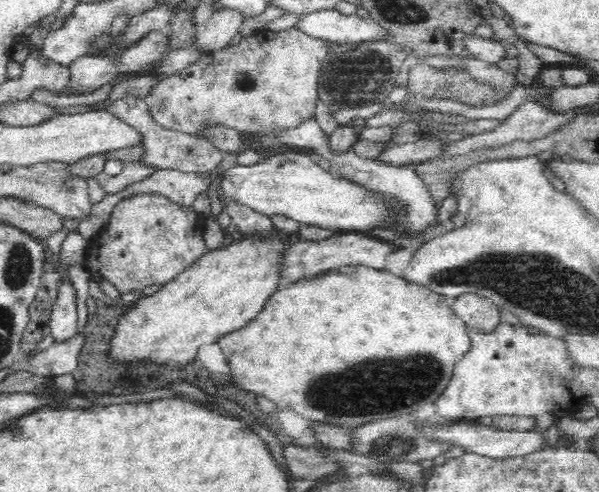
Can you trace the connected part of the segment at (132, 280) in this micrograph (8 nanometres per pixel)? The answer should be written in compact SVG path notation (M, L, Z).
M140 193L131 195L127 198L119 200L110 211L110 216L106 225L101 229L96 237L89 240L89 244L86 247L86 252L84 255L84 265L88 271L91 272L92 276L96 279L107 279L112 283L120 293L131 292L132 288L138 287L142 289L145 286L155 285L155 283L162 285L169 283L179 275L182 271L185 271L192 263L195 263L196 259L199 259L204 253L209 252L209 248L205 243L205 223L207 217L193 210L192 206L185 206L177 202L171 201L168 197L164 195L154 194L154 193Z

